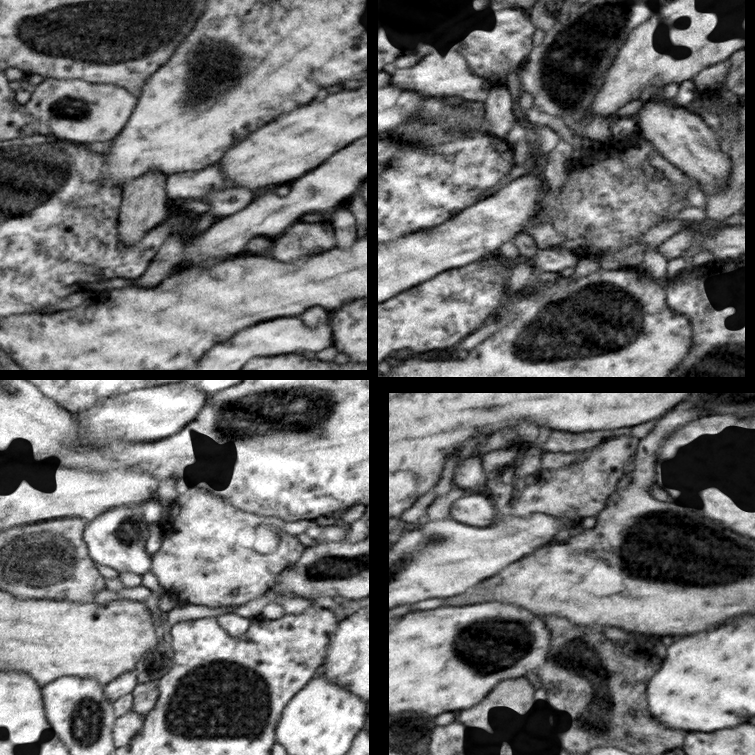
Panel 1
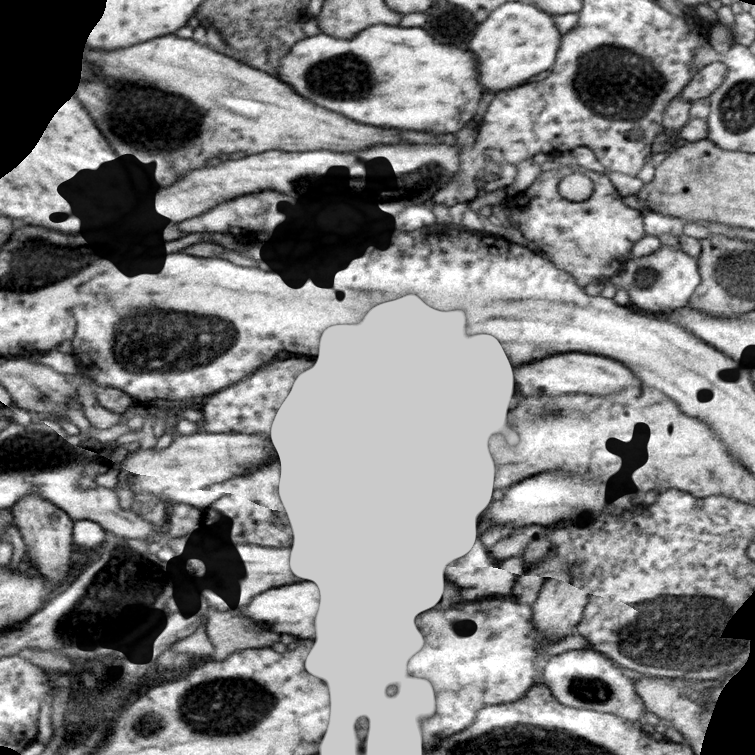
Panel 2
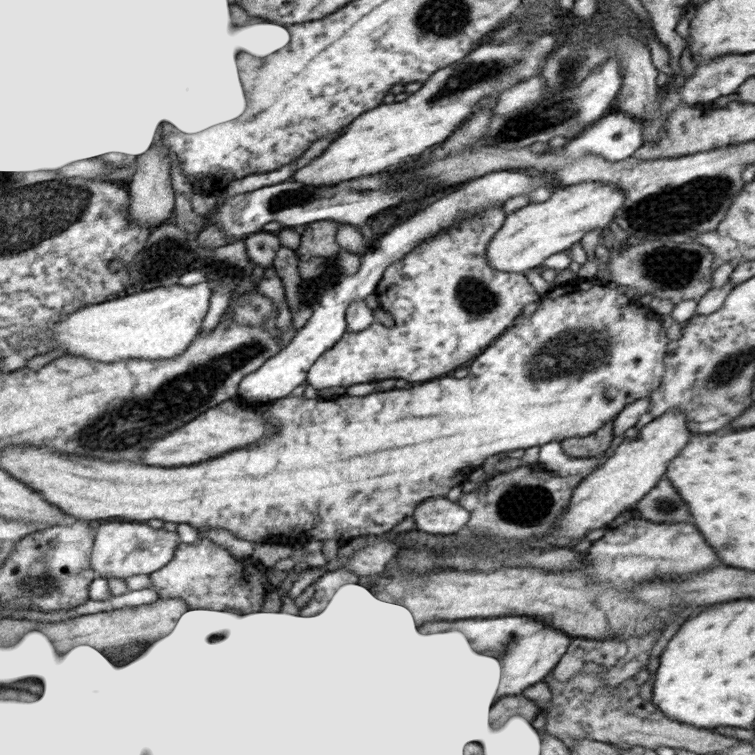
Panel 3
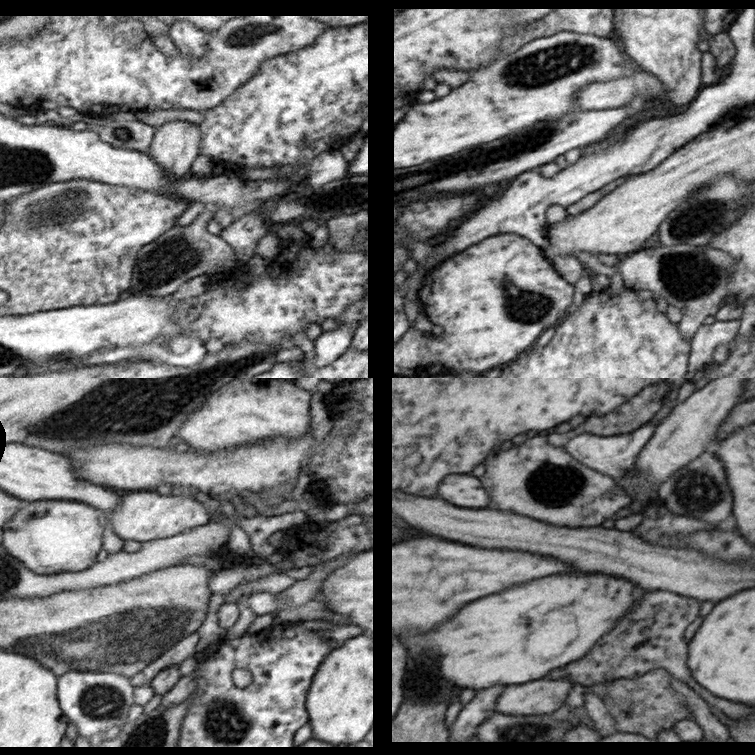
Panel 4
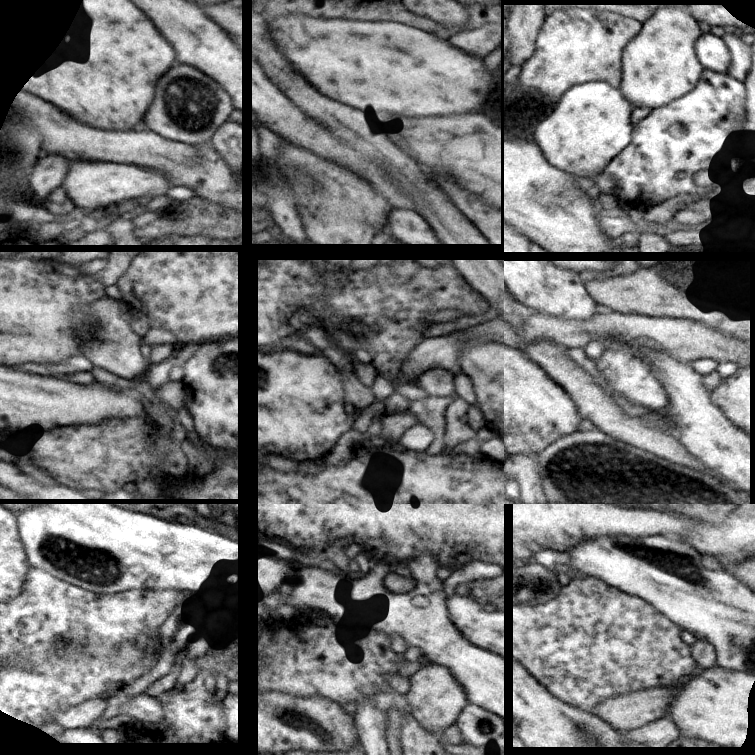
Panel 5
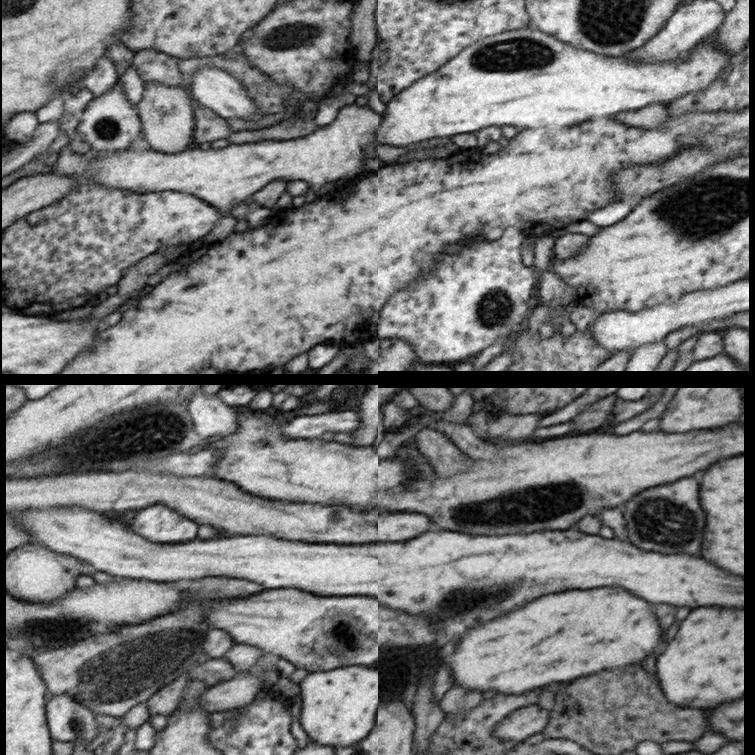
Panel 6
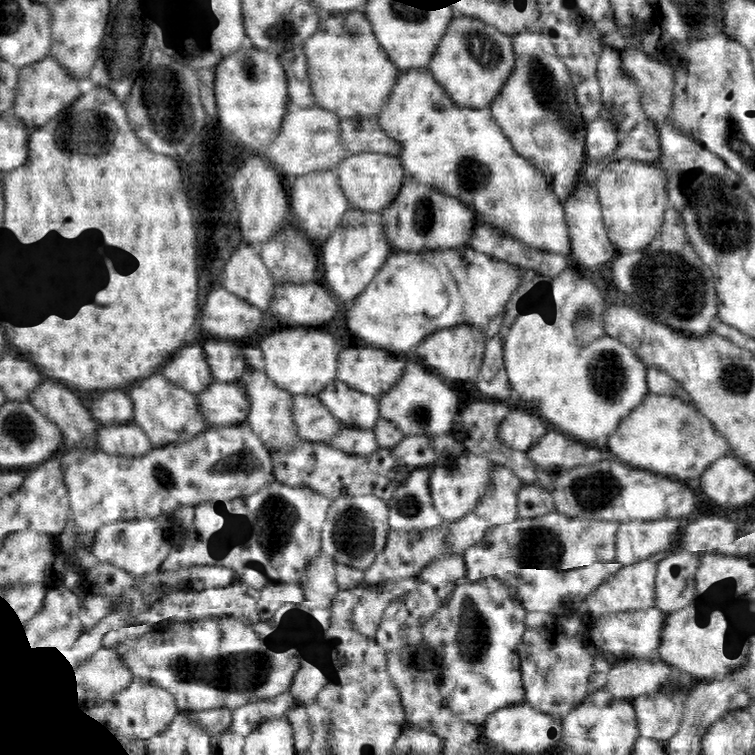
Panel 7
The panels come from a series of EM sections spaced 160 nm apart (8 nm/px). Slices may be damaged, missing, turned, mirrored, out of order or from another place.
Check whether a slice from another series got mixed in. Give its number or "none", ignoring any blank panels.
7

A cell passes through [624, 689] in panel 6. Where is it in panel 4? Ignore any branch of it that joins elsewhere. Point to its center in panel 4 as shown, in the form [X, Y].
[647, 706]

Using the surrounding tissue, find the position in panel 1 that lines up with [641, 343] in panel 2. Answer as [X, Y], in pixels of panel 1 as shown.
[119, 459]

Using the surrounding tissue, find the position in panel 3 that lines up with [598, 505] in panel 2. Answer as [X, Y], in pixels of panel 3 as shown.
[118, 320]

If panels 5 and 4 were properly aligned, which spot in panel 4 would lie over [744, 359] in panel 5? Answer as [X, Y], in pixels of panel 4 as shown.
[88, 570]

